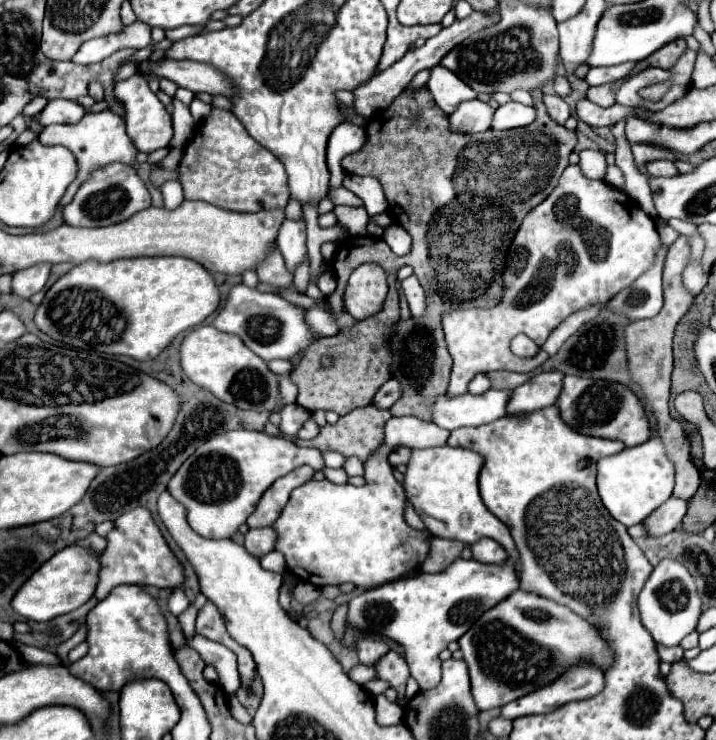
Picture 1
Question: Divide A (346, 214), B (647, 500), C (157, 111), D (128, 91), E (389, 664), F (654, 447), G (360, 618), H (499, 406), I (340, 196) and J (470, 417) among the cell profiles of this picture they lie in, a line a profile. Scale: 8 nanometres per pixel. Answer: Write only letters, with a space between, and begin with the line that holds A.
A
B F
C D
E
G
H J
I

